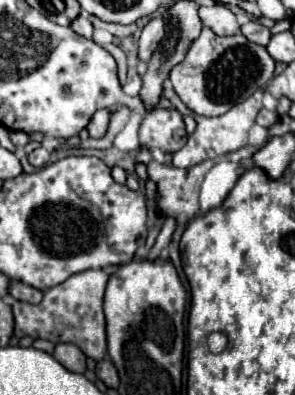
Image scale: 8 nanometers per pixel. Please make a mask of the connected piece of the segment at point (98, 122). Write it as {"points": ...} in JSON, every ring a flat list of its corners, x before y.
{"points":[[106,108,102,110,96,110,94,116,90,118,86,130,90,132,92,138,102,138,106,134,106,128,108,128,108,120,110,120,110,112]]}

